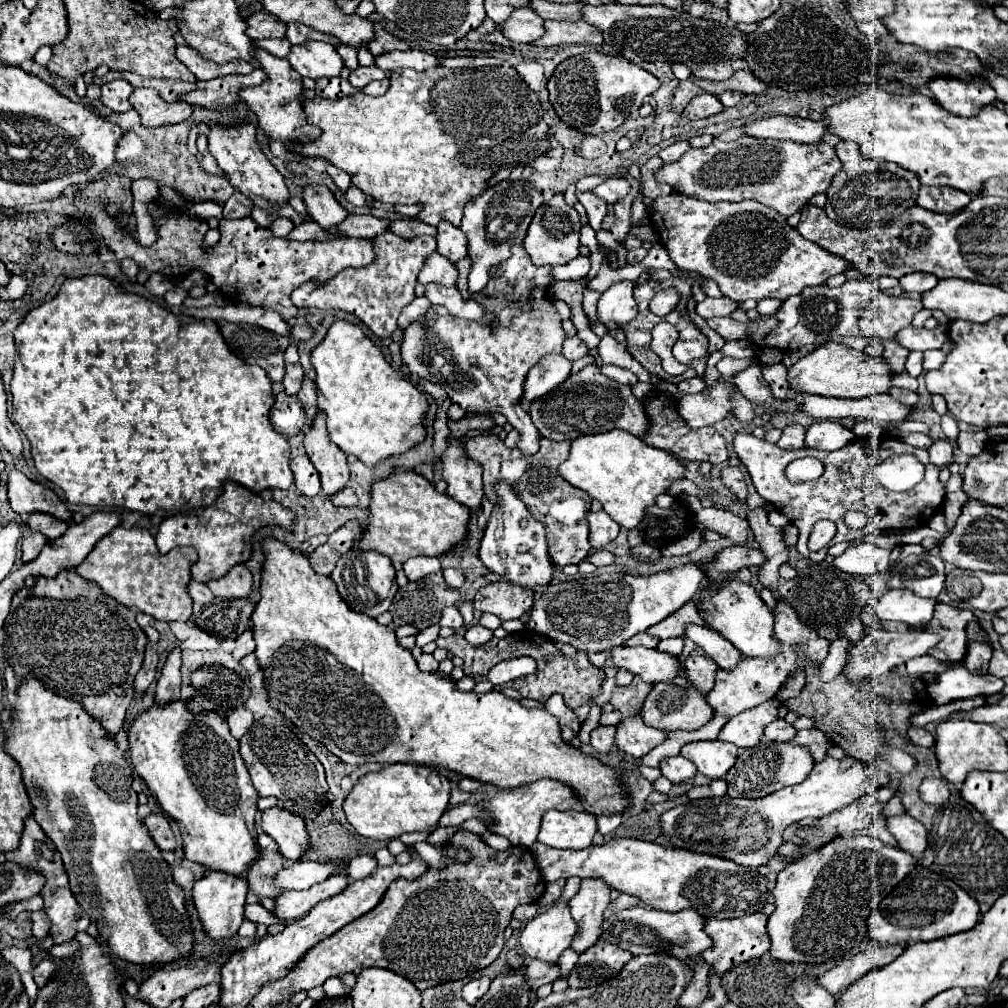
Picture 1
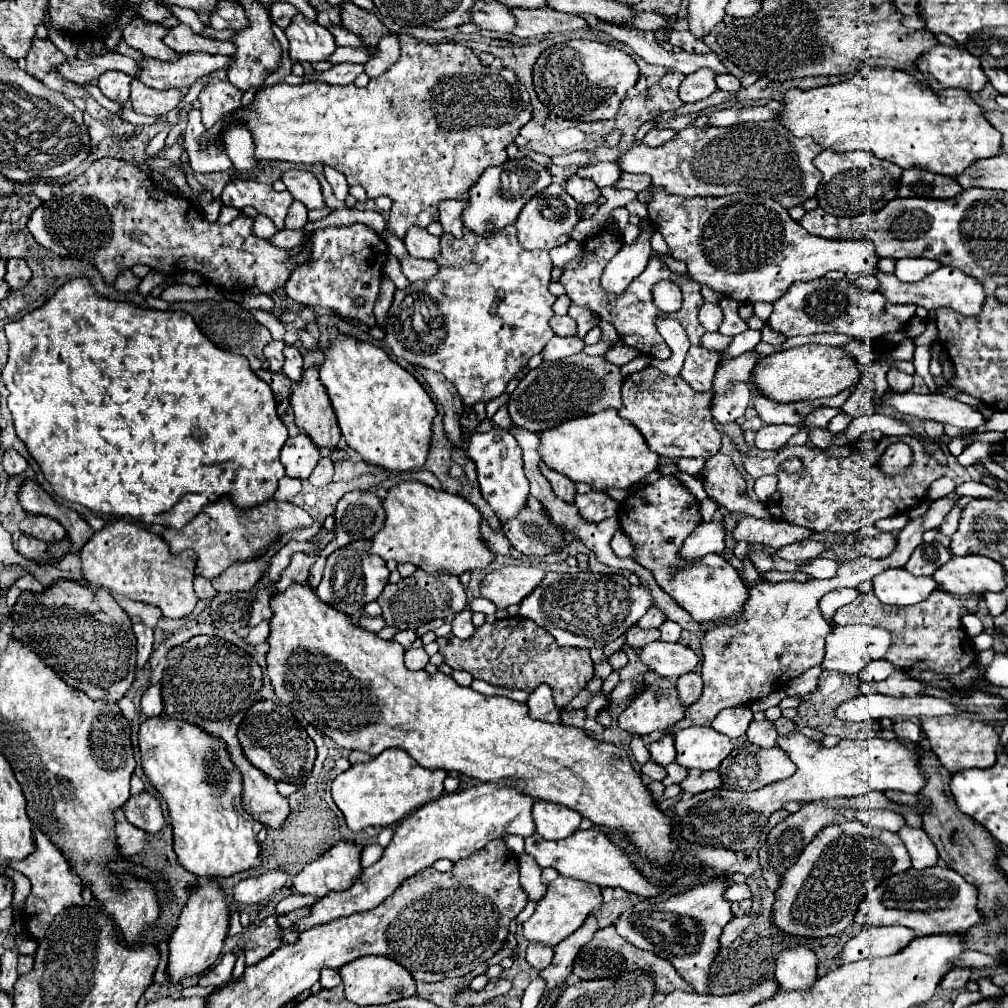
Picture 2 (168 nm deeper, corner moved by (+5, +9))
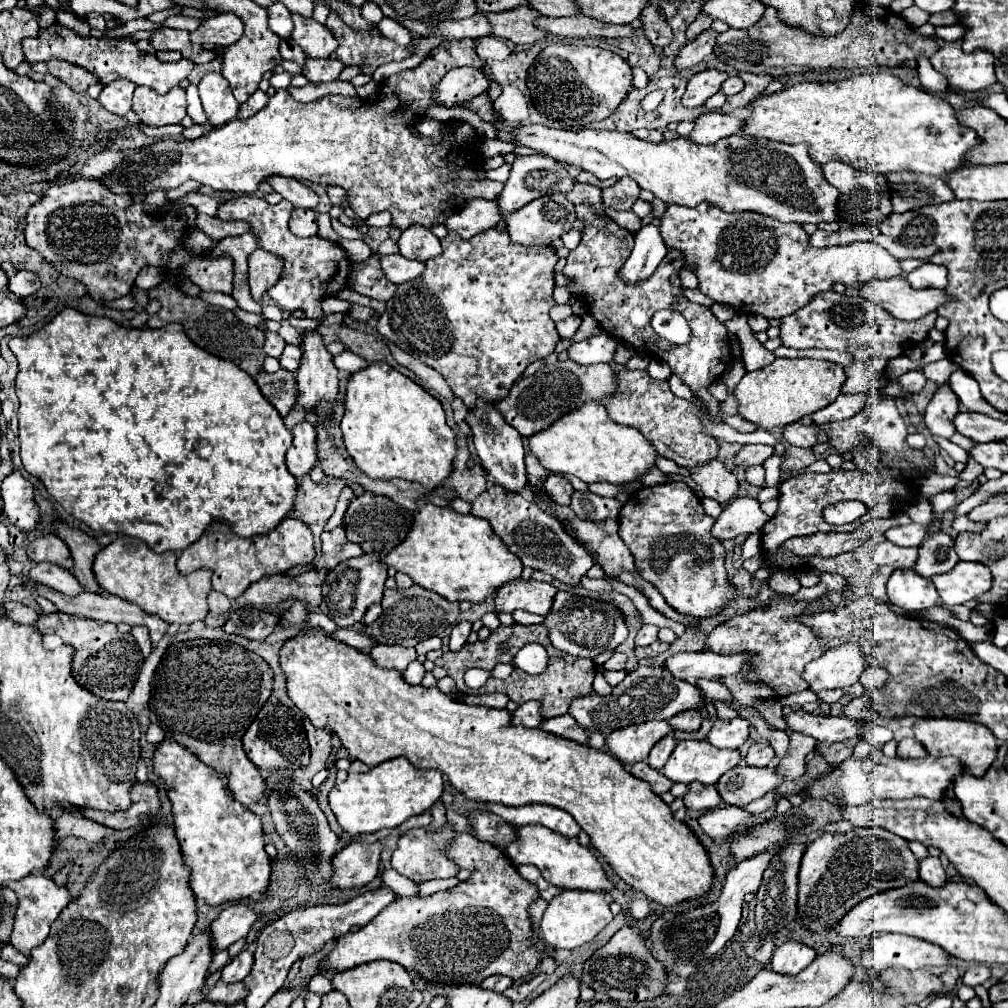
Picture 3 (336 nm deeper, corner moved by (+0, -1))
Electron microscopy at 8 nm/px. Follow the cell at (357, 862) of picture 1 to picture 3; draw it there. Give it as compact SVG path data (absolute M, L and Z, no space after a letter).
M392 868L382 872L382 882L384 882L390 890L394 890L400 898L404 898L404 896L406 896L406 898L412 898L412 896L418 894L418 884L414 884L412 880L406 880L406 878L400 876L398 872L394 872Z

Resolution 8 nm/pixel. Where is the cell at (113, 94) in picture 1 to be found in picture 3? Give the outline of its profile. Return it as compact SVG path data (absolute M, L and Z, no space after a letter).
M116 80L104 86L104 90L98 96L98 102L112 114L126 116L132 108L132 94L136 90L134 82L128 80Z

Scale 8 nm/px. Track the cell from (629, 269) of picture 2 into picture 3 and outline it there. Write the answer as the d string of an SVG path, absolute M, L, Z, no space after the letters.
M646 224L636 232L636 244L626 260L626 264L620 268L620 278L628 284L636 284L640 280L646 280L656 266L666 256L666 244L660 236L660 228L654 224Z

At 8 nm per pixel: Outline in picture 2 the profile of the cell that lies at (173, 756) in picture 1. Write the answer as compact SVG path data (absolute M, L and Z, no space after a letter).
M161 714L139 726L139 752L145 776L167 802L175 854L183 868L201 878L215 878L259 864L257 832L263 826L241 806L241 772L233 766L225 742L217 742L199 726Z

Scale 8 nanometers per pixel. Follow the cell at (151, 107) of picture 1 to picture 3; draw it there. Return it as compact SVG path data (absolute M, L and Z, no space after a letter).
M138 86L134 92L132 110L146 126L180 124L186 116L186 94L180 86L174 86L168 94L158 94L152 88Z

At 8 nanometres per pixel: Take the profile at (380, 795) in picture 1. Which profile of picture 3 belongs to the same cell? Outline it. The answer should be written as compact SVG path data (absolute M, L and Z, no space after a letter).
M392 758L380 766L370 768L364 774L348 774L348 778L336 784L328 794L328 804L338 818L340 826L350 836L372 834L382 828L396 828L412 816L424 814L444 792L442 772L418 770L406 758Z

